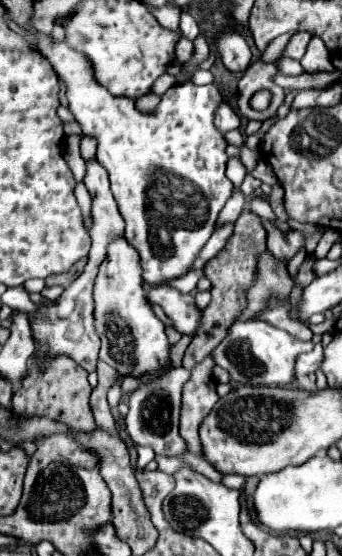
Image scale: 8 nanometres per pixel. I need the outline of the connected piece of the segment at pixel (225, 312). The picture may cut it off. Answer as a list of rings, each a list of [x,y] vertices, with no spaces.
[[[243,210],[241,216],[235,222],[233,234],[227,240],[225,248],[213,256],[205,268],[203,274],[211,280],[211,304],[203,310],[203,320],[201,320],[201,334],[197,334],[197,338],[191,340],[185,358],[183,358],[183,368],[191,370],[195,364],[203,362],[211,352],[213,346],[217,346],[221,334],[225,334],[225,330],[233,324],[233,320],[237,320],[241,316],[241,312],[247,308],[245,306],[245,298],[249,288],[255,284],[257,280],[257,266],[259,266],[259,258],[261,254],[267,250],[267,232],[265,226],[261,222],[261,218],[257,214],[253,214],[251,210]]]

